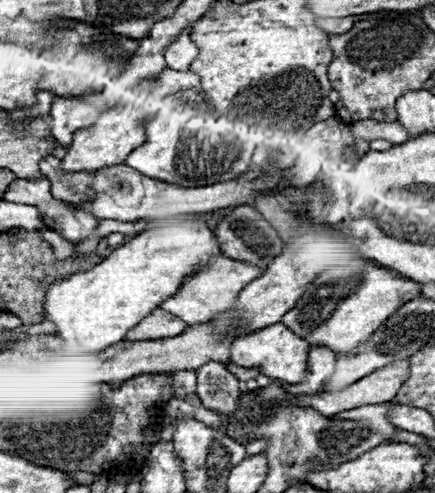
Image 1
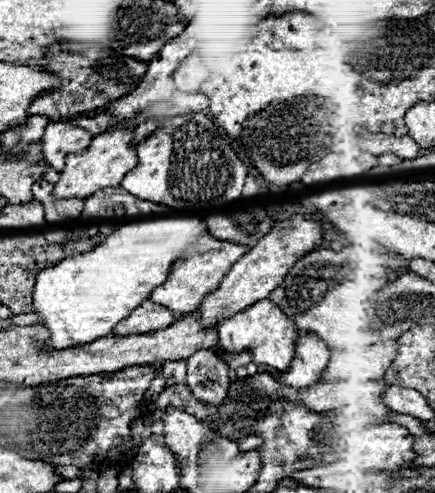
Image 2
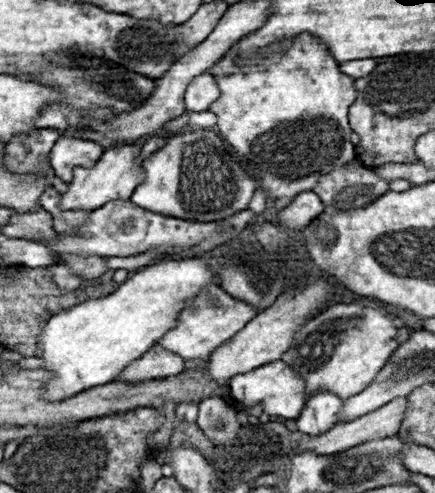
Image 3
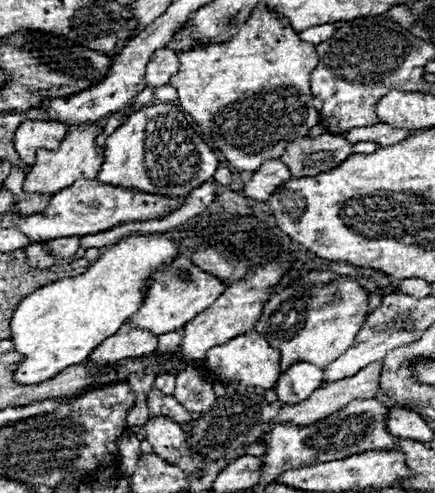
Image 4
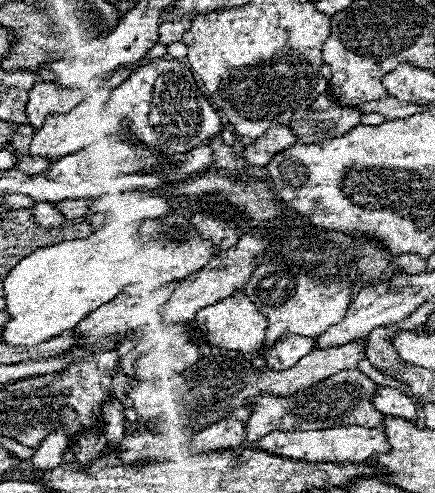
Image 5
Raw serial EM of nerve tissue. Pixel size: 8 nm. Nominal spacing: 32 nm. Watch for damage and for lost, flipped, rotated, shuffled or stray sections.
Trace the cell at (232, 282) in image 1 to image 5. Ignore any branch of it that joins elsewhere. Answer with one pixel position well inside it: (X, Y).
(166, 250)

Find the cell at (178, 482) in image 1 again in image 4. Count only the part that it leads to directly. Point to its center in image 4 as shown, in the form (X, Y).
(153, 479)

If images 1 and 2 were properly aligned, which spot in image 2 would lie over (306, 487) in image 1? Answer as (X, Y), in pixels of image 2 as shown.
(298, 486)

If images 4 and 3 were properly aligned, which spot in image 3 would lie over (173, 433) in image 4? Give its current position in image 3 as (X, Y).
(193, 458)

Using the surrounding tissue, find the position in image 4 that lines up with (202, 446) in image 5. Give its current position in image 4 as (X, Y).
(224, 484)

